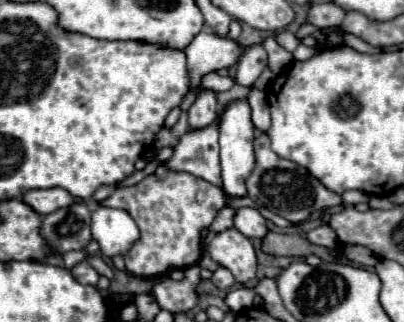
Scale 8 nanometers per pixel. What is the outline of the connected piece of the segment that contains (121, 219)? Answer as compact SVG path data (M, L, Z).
M97 206L91 214L91 234L99 242L105 256L125 254L139 236L135 220L119 208Z

